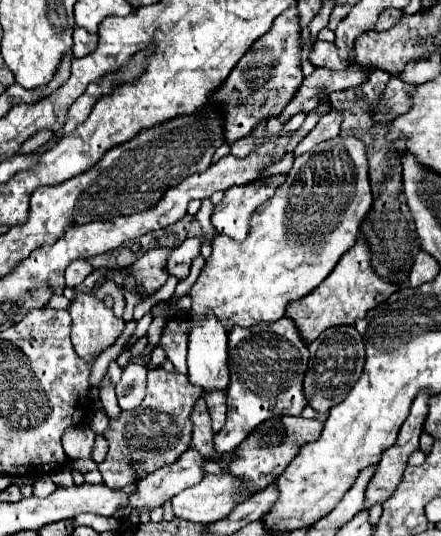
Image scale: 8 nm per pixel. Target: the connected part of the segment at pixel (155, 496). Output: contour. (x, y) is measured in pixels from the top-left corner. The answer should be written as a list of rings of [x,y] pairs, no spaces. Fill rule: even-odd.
[[[189,448],[177,462],[173,462],[173,466],[155,470],[153,474],[149,474],[149,478],[137,482],[137,490],[129,494],[129,502],[123,508],[119,508],[113,514],[113,518],[125,520],[131,516],[133,510],[141,514],[147,510],[155,510],[157,506],[163,506],[163,502],[173,498],[177,492],[201,482],[201,478],[205,476],[203,462],[207,460],[211,458],[203,458],[197,450]]]

